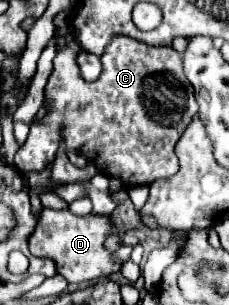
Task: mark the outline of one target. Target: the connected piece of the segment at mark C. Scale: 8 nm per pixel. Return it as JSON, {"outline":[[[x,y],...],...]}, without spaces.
{"outline":[[[72,31],[66,33],[64,49],[54,57],[54,71],[46,85],[46,97],[50,99],[50,113],[40,121],[40,125],[32,125],[26,143],[16,153],[16,167],[22,171],[40,171],[50,161],[54,161],[58,145],[60,145],[60,127],[66,127],[64,139],[68,149],[76,149],[88,161],[92,161],[102,173],[108,177],[120,177],[126,187],[152,183],[162,177],[172,177],[178,171],[178,157],[174,153],[174,145],[180,135],[186,131],[188,123],[198,111],[198,103],[194,99],[192,85],[188,83],[182,69],[182,55],[172,47],[148,47],[136,43],[128,37],[118,37],[106,47],[102,55],[104,71],[98,81],[86,83],[80,77],[80,69],[76,63],[76,53],[80,51],[80,43]]]}

